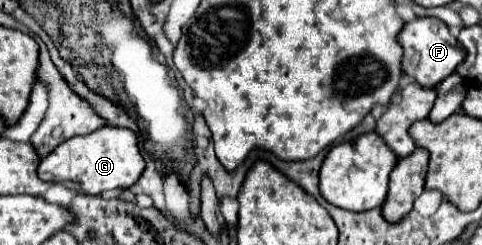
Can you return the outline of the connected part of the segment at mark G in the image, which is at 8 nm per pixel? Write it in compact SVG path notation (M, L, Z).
M103 126L91 134L75 136L63 142L51 156L39 164L41 180L53 180L81 194L101 194L113 188L131 188L143 174L145 160L137 146L137 136L129 128Z

